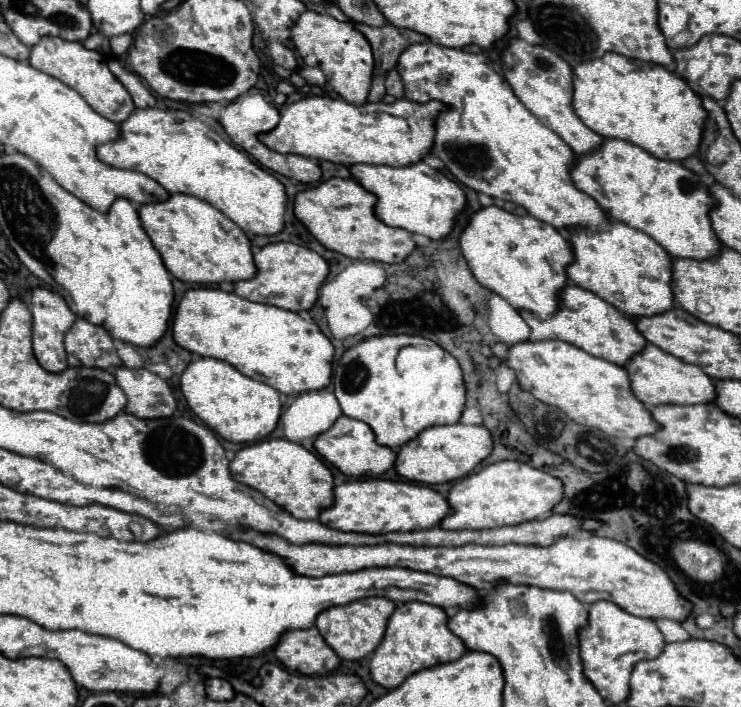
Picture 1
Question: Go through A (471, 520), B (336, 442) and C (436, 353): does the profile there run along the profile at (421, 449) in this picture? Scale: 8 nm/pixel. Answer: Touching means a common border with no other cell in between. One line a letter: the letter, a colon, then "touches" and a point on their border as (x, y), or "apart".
A: touches (467, 474)
B: touches (395, 459)
C: touches (424, 429)

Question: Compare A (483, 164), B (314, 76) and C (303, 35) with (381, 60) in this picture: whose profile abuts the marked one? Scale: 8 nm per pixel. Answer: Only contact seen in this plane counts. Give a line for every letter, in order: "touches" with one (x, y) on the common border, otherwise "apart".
A: touches (405, 48)
B: apart
C: touches (372, 56)

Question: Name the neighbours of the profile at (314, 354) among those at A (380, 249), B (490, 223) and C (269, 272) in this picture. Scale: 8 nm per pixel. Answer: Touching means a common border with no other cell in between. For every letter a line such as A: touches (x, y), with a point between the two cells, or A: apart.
A: apart
B: apart
C: touches (264, 303)

